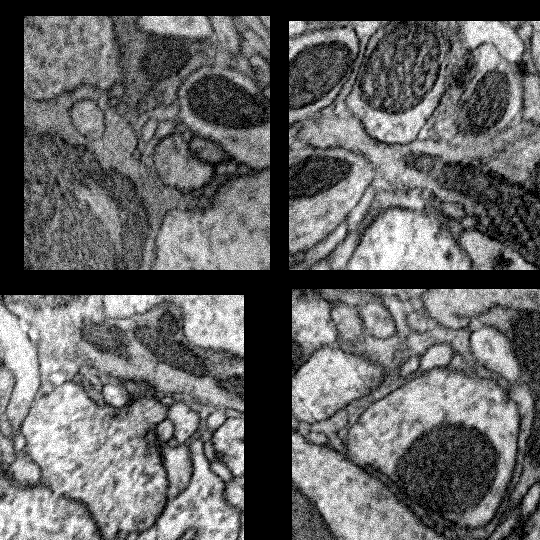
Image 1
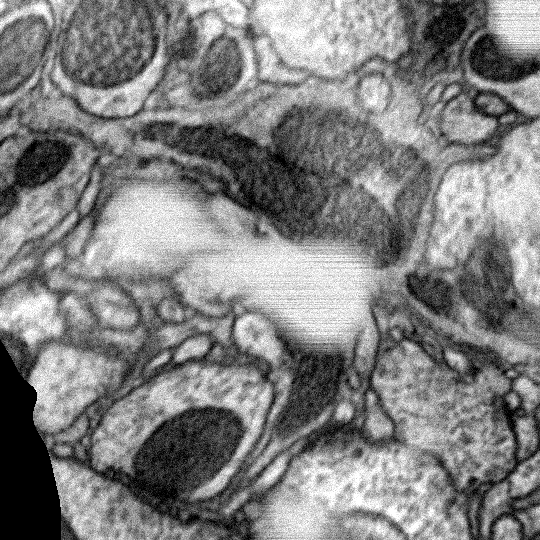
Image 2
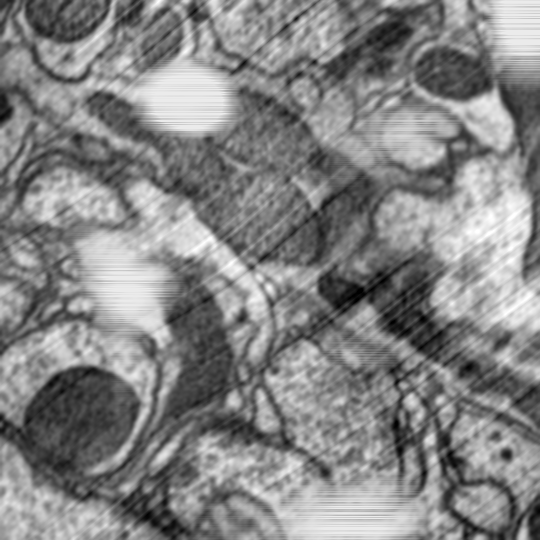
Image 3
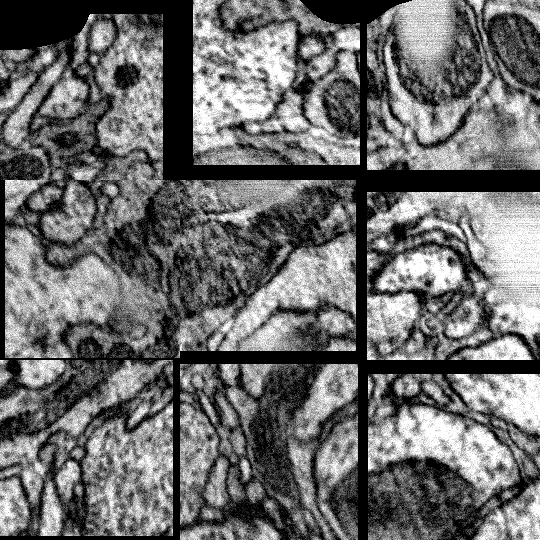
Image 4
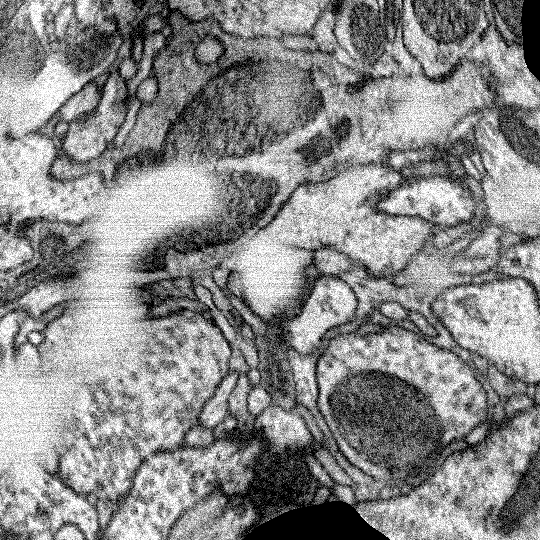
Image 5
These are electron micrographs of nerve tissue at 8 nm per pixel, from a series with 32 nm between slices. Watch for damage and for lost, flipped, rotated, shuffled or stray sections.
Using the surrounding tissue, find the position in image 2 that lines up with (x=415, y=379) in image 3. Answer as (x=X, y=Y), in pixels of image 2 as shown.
(x=525, y=368)

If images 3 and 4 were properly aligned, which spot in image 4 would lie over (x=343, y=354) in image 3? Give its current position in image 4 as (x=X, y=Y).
(x=143, y=416)

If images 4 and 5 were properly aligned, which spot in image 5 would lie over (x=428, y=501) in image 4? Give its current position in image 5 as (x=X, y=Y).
(x=401, y=420)

